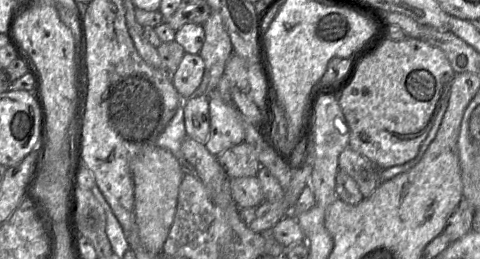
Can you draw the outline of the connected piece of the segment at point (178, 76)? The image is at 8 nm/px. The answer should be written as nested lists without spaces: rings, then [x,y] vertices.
[[[185,53],[178,69],[172,74],[172,82],[183,99],[192,97],[201,84],[204,61],[199,54]]]

